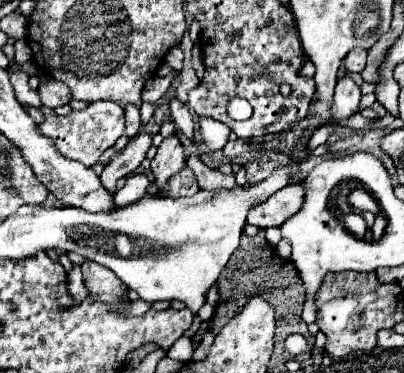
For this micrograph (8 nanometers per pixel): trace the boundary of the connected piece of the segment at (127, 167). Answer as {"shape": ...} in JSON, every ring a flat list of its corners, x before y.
{"shape":[[144,126,136,138,130,138,130,142,126,144,126,148,122,152,118,152,102,170,100,174,100,180,102,180,102,186,114,194,116,192,116,182,120,178,126,178,130,176,140,164,142,160,146,158,146,152,148,148,152,146,152,132,148,126]]}

